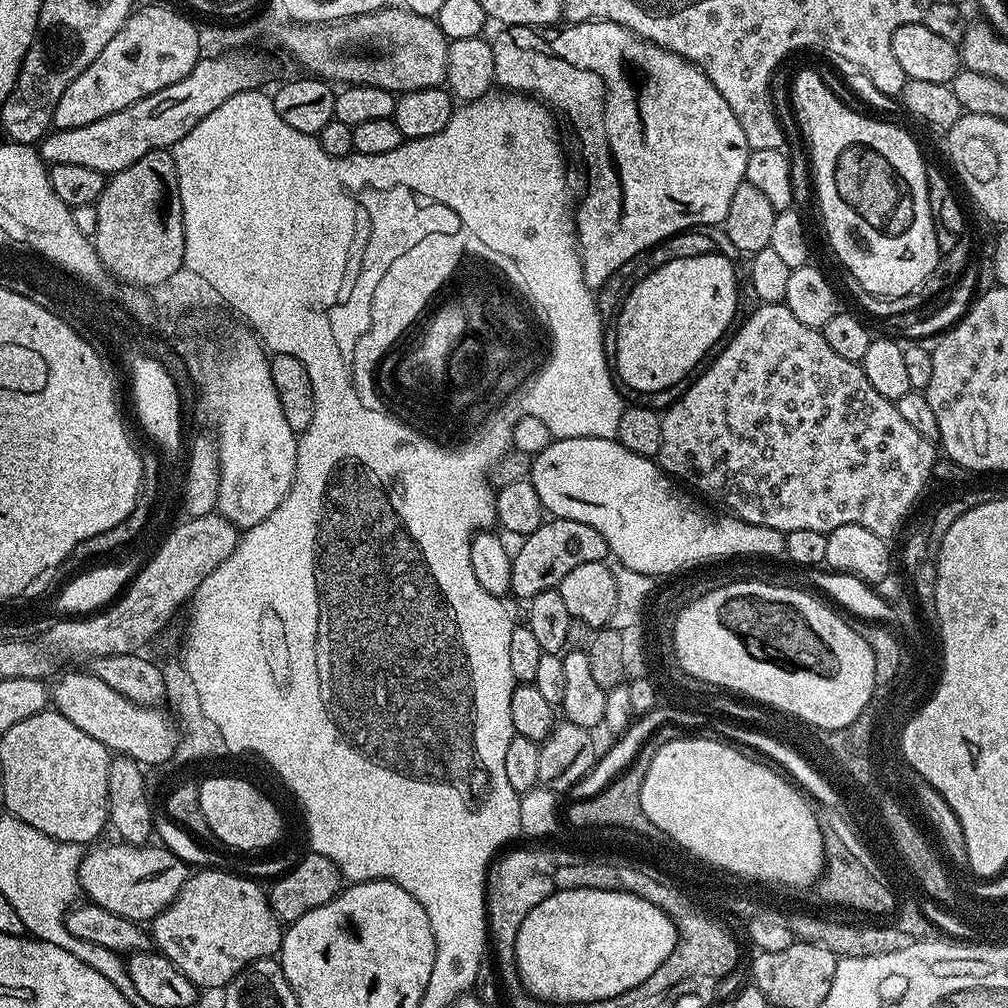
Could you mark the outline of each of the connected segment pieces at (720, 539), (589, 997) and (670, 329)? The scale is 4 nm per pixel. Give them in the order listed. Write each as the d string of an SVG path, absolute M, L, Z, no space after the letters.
M556 438L546 446L537 456L532 457L532 475L530 477L534 490L538 490L538 498L542 498L542 506L545 513L551 514L555 519L570 518L574 522L586 522L586 526L594 526L602 538L606 538L606 546L613 557L617 556L626 567L632 572L637 572L637 577L652 578L648 576L662 576L658 578L672 578L675 572L680 572L683 568L707 565L709 562L723 562L727 556L746 556L742 558L760 558L756 556L784 556L785 533L774 530L770 526L758 526L745 520L739 520L737 516L723 514L719 516L716 512L711 512L708 508L703 508L699 504L701 501L695 495L689 494L673 477L669 476L655 459L647 456L639 456L633 450L628 450L626 446L620 444L616 438L607 440L606 438Z
M562 889L551 892L546 899L538 902L518 930L516 943L517 970L524 987L538 1000L546 1000L553 1005L586 1002L602 1002L618 994L634 990L676 948L676 924L654 902L646 902L636 892L615 892L598 889Z
M713 250L694 258L674 258L661 268L655 268L650 275L642 278L642 282L638 282L638 286L628 291L628 296L621 303L614 329L614 372L625 389L628 387L636 392L657 394L675 389L675 384L683 385L697 371L696 363L725 339L736 316L736 268L718 252Z

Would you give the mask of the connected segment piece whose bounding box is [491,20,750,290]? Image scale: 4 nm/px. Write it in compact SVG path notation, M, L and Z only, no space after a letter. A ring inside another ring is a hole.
M587 20L564 27L568 28L557 36L539 36L536 28L526 26L501 27L496 40L491 41L494 74L501 89L534 94L553 113L564 115L572 123L572 132L580 143L580 156L588 167L588 189L574 208L576 242L586 286L600 290L622 262L630 262L630 258L655 244L679 232L708 226L704 224L723 225L734 190L745 183L750 149L742 122L734 118L734 110L718 94L718 86L686 58L651 44L618 22ZM627 64L633 64L644 75L640 88L624 77Z

